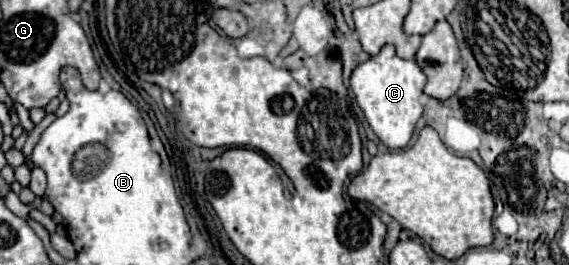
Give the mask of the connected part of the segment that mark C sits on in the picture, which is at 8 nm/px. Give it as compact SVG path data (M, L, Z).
M384 45L382 51L368 61L360 63L350 77L350 87L362 109L368 125L378 135L378 139L390 149L402 149L408 145L414 127L422 115L422 89L426 85L426 75L414 59L400 59L394 45Z

